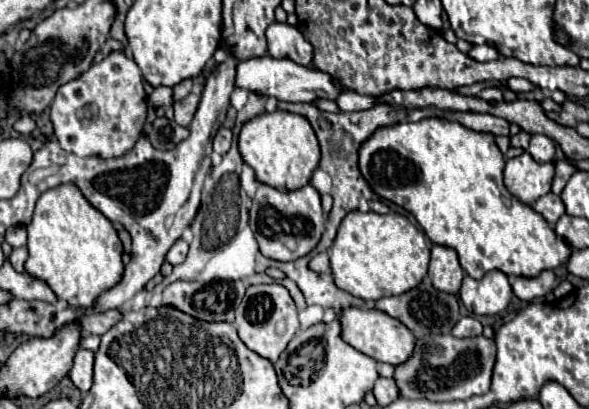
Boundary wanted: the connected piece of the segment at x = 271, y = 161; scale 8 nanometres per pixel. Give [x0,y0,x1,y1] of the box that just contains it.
[238,111,320,191]

